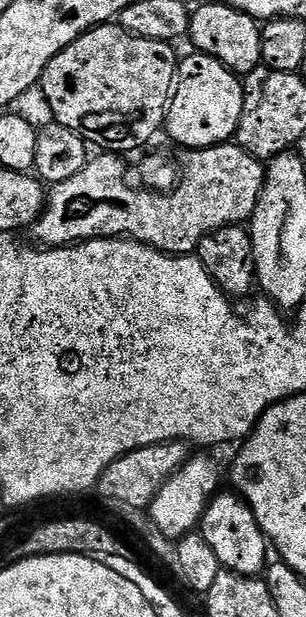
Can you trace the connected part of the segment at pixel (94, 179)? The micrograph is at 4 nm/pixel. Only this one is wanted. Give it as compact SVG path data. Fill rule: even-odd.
M236 144L212 146L206 150L190 150L182 155L179 162L183 167L183 173L177 185L168 192L154 192L138 188L136 185L128 186L125 183L125 162L121 159L124 157L116 153L101 152L90 157L85 163L83 172L71 176L71 180L56 183L48 191L45 210L37 223L32 226L31 234L34 234L41 241L38 243L45 248L71 246L90 238L124 238L142 242L152 250L161 251L162 254L189 256L196 251L203 236L219 228L248 223L263 192L266 163L251 156L242 146Z

